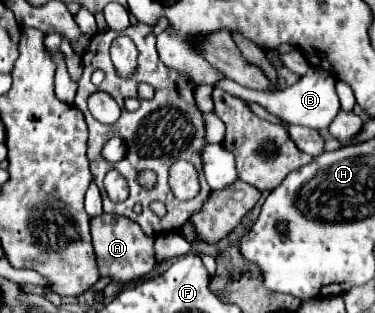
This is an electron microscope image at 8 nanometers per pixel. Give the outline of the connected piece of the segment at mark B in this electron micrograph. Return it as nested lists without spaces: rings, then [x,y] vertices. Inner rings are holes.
[[[311,67],[295,85],[291,85],[287,89],[281,89],[281,91],[263,92],[247,89],[226,77],[218,81],[215,87],[222,88],[243,100],[259,103],[271,115],[279,117],[285,125],[297,125],[301,121],[303,127],[309,127],[309,129],[315,129],[315,131],[327,129],[329,123],[335,119],[339,107],[341,107],[339,97],[335,93],[333,75],[329,75],[327,71],[323,71],[319,67]]]

